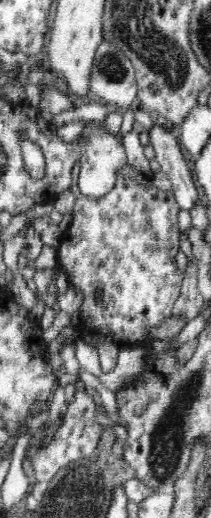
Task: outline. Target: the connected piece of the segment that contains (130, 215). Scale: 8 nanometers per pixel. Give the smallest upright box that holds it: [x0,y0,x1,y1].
[57,162,183,351]

